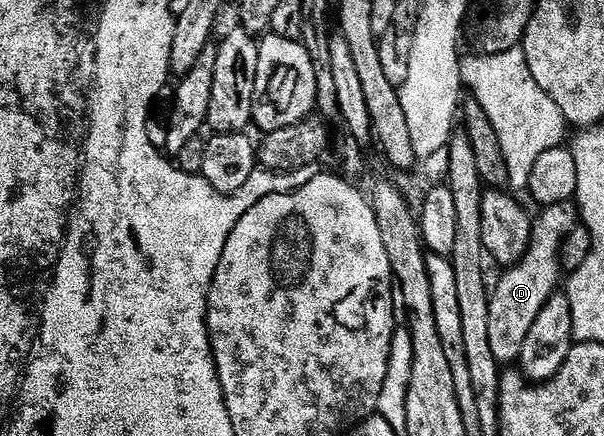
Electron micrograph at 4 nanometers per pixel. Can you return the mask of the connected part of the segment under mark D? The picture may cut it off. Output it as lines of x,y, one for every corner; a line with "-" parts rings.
573,200
544,205
538,212
541,213
533,220
527,254
523,254
521,261
512,268
504,269
497,285
494,283
491,288
487,323
491,351
502,366
513,366
520,361
523,341
535,318
539,318
539,310
543,310
543,306
547,306
547,302
558,291
557,283
563,280
561,247
565,245
569,232
579,224
579,213

